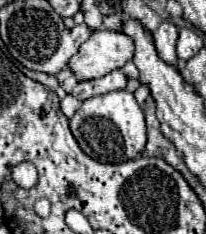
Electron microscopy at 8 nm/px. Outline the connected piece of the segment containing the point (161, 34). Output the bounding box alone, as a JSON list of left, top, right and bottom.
[154,20,178,64]

